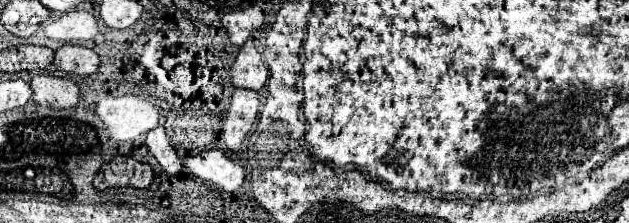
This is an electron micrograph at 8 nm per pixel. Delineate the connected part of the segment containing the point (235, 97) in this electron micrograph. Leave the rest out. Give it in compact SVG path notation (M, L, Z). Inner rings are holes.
M236 88L232 92L232 100L230 100L230 108L228 108L228 114L224 120L218 120L218 122L224 122L224 144L228 146L230 152L234 150L240 150L242 146L242 140L246 138L246 134L250 132L256 116L258 116L258 106L260 106L260 100L258 100L258 92L254 90L246 90L246 88Z

